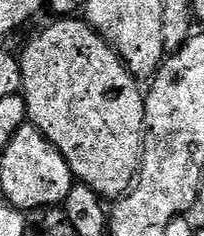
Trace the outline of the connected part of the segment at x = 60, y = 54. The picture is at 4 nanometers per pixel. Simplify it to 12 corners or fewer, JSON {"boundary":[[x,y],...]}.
{"boundary":[[86,19],[21,51],[27,119],[98,196],[130,189],[144,89]]}

